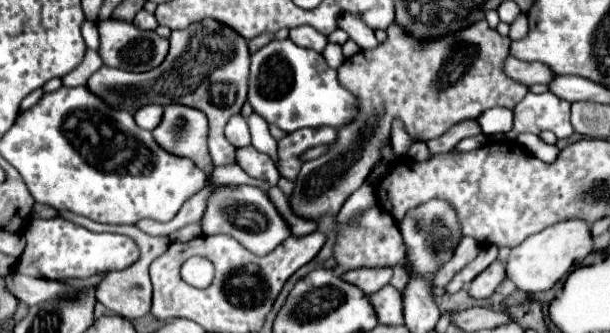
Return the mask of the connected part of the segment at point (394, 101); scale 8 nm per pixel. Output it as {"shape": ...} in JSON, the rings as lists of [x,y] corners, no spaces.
{"shape":[[[485,19],[479,23],[473,23],[467,29],[447,33],[443,37],[435,37],[427,41],[415,39],[405,27],[393,21],[387,27],[385,43],[379,43],[375,49],[361,49],[353,57],[345,59],[343,65],[337,69],[339,83],[343,83],[343,87],[357,97],[359,113],[355,115],[351,123],[337,127],[337,139],[331,143],[325,155],[303,163],[297,175],[295,191],[291,193],[293,211],[305,219],[319,219],[321,215],[335,215],[339,207],[345,203],[347,195],[357,191],[365,183],[373,167],[383,159],[383,153],[381,153],[383,147],[391,145],[393,119],[403,121],[403,127],[411,135],[413,141],[429,141],[443,135],[459,121],[477,119],[483,111],[491,107],[513,109],[527,93],[527,87],[503,75],[503,59],[509,55],[509,45],[511,45],[511,39],[501,37],[497,29],[491,29],[487,25]]]}

